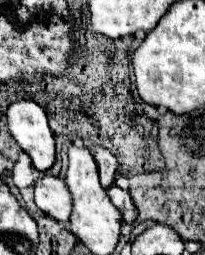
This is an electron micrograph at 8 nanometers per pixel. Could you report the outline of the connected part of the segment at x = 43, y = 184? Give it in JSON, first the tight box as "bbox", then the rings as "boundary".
{"bbox":[34,174,72,222],"boundary":[[[48,174],[38,178],[34,184],[34,202],[44,214],[56,218],[58,222],[68,222],[72,212],[72,198],[60,178]]]}

